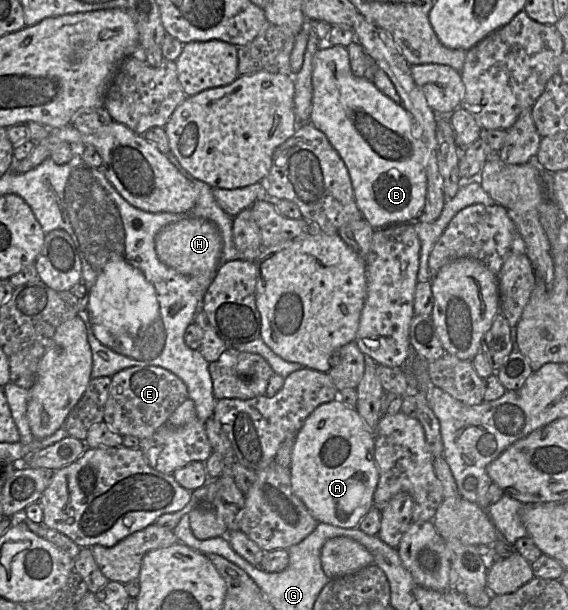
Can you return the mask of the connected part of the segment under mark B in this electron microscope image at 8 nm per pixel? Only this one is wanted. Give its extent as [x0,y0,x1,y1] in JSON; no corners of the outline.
[309,44,427,228]

